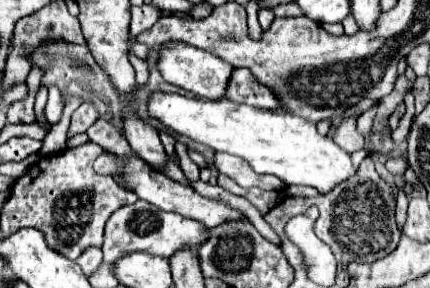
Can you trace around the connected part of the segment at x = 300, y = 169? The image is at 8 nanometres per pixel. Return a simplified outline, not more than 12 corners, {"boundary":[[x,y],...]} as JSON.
{"boundary":[[155,92],[167,130],[329,194],[349,152],[291,112]]}

